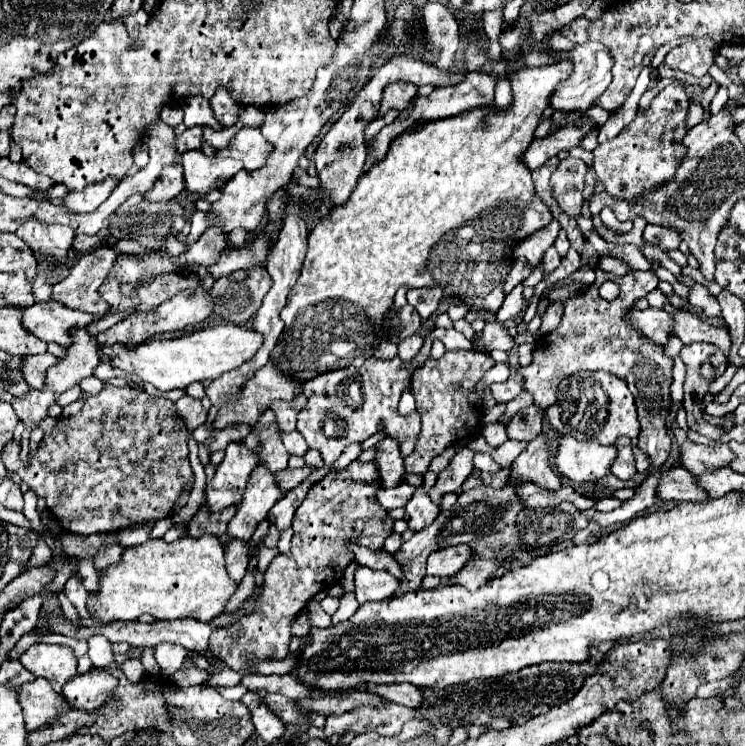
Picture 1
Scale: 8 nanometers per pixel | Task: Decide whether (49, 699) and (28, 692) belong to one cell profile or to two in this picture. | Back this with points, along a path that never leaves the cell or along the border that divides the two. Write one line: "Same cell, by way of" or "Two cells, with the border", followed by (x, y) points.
Same cell, by way of (34, 691)

